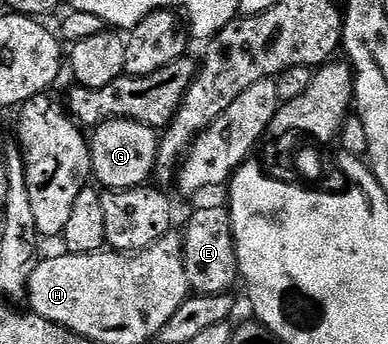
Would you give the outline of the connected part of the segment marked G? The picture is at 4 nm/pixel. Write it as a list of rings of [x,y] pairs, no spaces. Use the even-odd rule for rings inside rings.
[[[113,119],[99,124],[88,140],[93,179],[106,190],[143,187],[158,165],[159,139],[159,133],[144,122]]]

